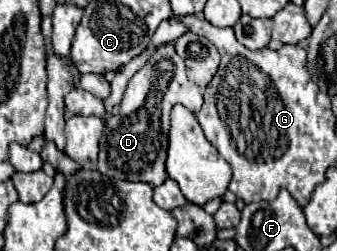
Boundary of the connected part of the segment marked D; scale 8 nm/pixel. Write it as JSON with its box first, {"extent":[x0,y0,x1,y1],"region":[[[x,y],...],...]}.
{"extent":[97,43,203,185],"region":[[[165,43],[157,47],[149,61],[131,77],[117,117],[113,115],[107,119],[101,137],[97,171],[121,181],[143,181],[149,185],[161,185],[167,179],[165,159],[169,113],[177,103],[197,113],[203,105],[203,95],[201,89],[187,79],[185,63],[177,55],[175,45]]]}

